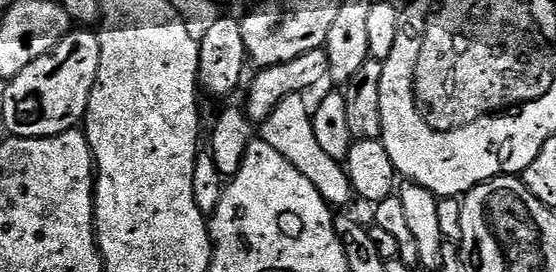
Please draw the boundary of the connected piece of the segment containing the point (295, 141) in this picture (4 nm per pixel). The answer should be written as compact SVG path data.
M299 93L284 97L284 101L280 101L280 105L269 118L269 122L274 123L275 133L278 134L273 136L272 142L287 161L296 169L300 169L300 173L304 173L304 177L308 177L312 185L316 185L320 197L324 197L324 201L329 203L331 208L342 209L338 207L355 198L354 186L350 183L345 166L339 160L328 157L324 149L320 149L320 144L316 141L312 107L311 104L306 104L306 98L305 94Z

